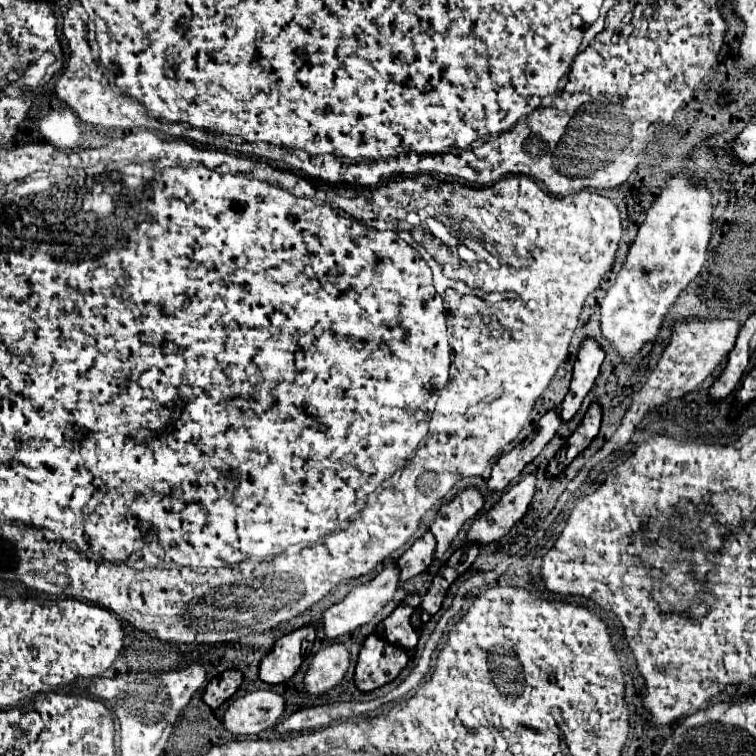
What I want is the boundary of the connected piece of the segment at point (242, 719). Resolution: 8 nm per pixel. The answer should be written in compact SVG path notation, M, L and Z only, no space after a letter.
M256 690L230 702L224 712L224 728L232 734L246 736L274 728L284 714L286 700L272 690Z

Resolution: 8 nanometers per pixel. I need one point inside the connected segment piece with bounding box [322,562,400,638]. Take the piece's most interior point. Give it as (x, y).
(365, 601)

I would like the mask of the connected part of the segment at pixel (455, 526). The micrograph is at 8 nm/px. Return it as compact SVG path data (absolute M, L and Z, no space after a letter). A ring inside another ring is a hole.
M464 488L460 490L452 500L440 506L440 510L434 516L434 522L430 526L438 546L436 546L436 558L440 558L448 546L452 544L454 536L462 528L464 522L474 518L484 506L484 494L478 488Z

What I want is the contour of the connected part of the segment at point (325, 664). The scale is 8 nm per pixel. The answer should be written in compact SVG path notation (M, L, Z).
M336 642L328 648L318 650L304 678L306 692L314 696L328 692L332 686L336 686L344 678L348 664L350 664L350 652L346 644Z

